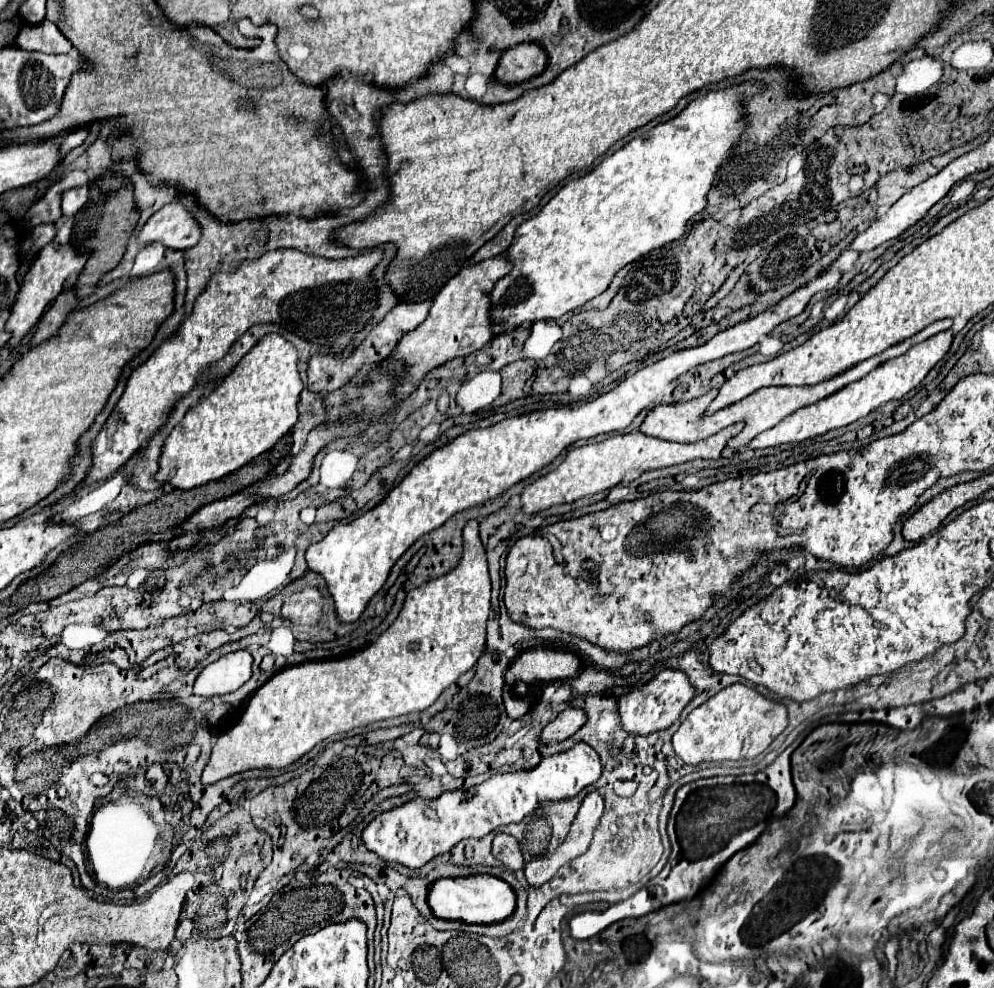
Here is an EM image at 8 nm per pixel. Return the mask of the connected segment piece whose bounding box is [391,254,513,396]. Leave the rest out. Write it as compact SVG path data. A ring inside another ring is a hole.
M499 254L463 268L447 282L447 286L435 296L429 316L415 330L403 336L391 354L391 358L399 358L409 366L409 376L397 386L397 394L407 396L429 370L445 364L451 358L475 354L493 338L493 322L489 318L491 290L499 278L509 274L511 266L513 264L505 258L505 254Z

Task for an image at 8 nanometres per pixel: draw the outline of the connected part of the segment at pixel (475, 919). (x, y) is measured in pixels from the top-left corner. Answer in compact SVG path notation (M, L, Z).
M469 876L439 880L429 890L429 906L435 916L443 920L463 920L469 924L491 924L505 920L515 910L515 894L499 878L493 876Z

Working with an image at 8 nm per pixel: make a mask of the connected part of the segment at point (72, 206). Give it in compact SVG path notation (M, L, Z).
M89 186L65 190L65 194L63 194L63 216L75 216L81 210L81 206L85 206L87 200L89 200Z

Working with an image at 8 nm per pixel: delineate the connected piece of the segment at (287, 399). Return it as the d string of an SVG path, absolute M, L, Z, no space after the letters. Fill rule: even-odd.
M265 334L253 348L247 352L241 362L231 370L231 374L197 406L191 406L183 420L171 430L165 440L163 454L159 460L159 482L169 482L173 488L191 490L195 486L219 480L229 472L241 468L249 460L257 458L269 450L283 434L287 434L297 422L297 402L303 390L299 372L297 372L297 350L279 334Z

